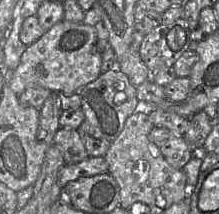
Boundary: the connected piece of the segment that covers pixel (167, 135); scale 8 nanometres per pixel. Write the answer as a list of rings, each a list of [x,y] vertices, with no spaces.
[[[154,127],[149,133],[166,161],[176,169],[182,169],[195,154],[187,145],[183,136],[163,127]]]

